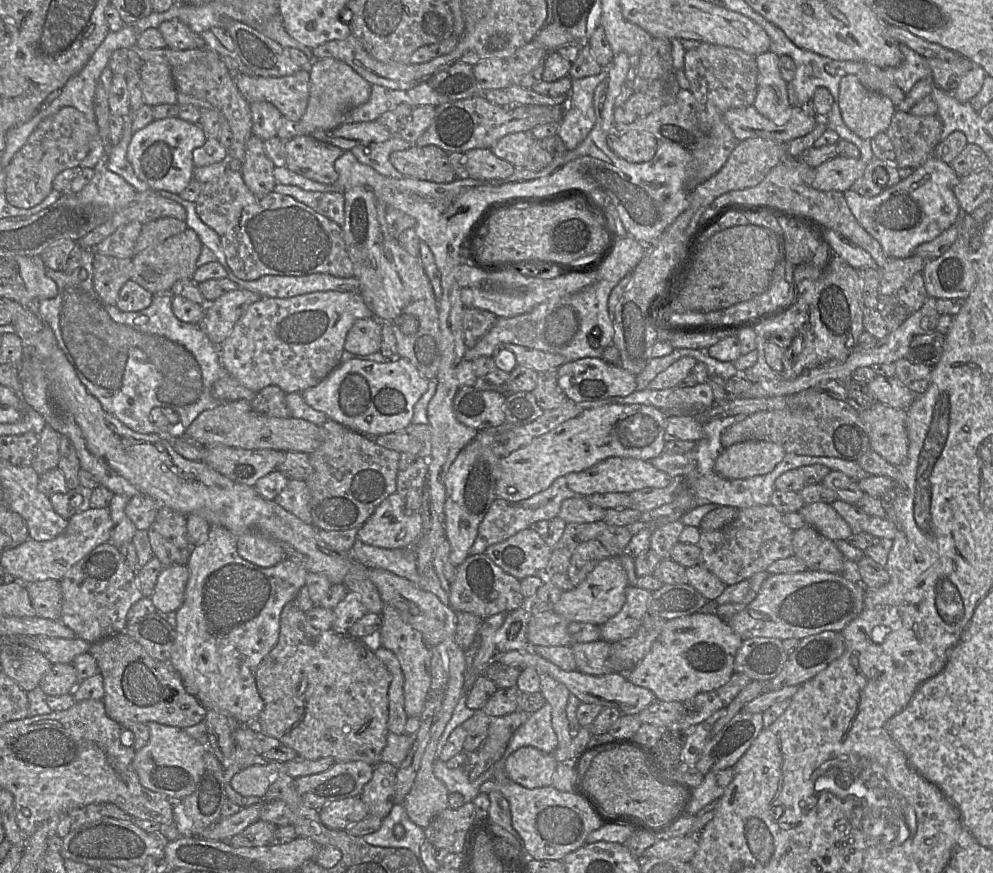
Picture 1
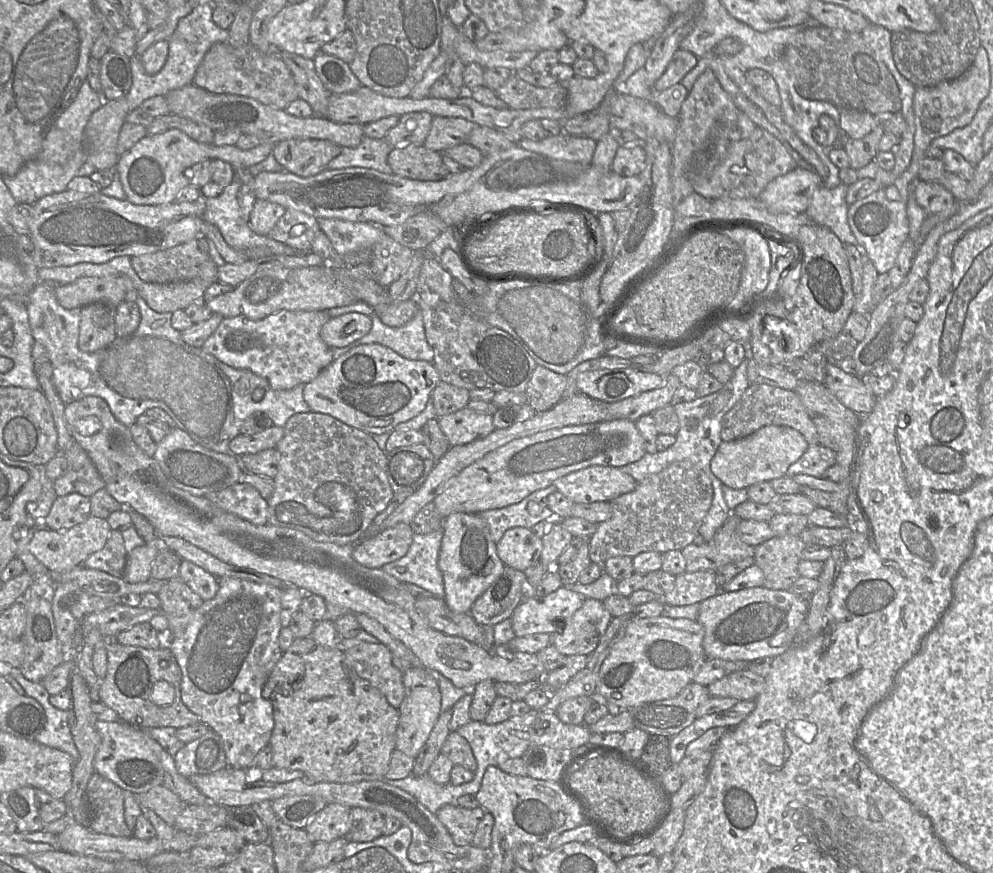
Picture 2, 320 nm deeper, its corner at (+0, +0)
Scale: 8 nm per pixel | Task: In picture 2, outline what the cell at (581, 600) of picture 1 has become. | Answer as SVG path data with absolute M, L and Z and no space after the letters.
M563 585L544 597L525 597L510 617L515 637L557 632L585 599Z

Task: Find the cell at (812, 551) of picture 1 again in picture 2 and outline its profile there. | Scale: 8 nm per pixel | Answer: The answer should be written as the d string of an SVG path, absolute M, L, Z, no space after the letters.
M774 536L757 545L754 563L764 574L763 586L774 590L788 590L801 576L799 563L804 542L799 536Z

